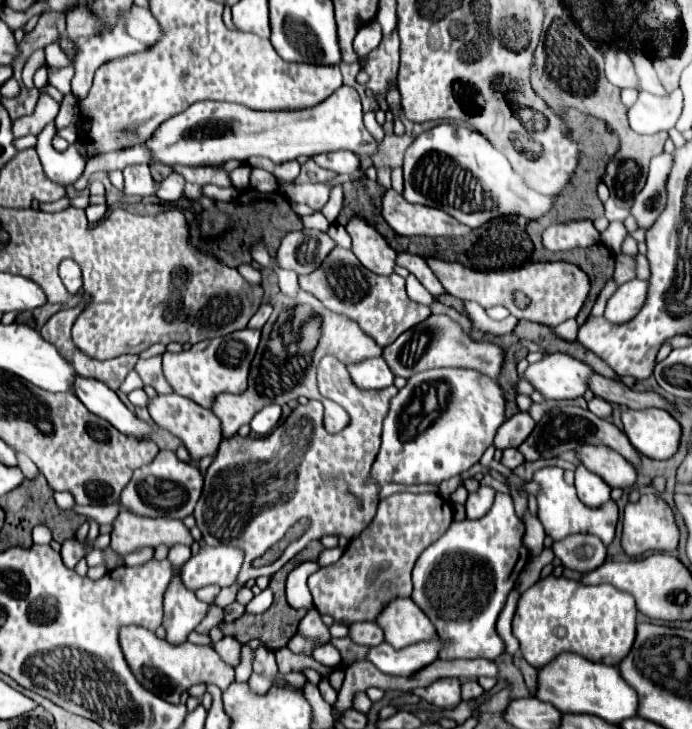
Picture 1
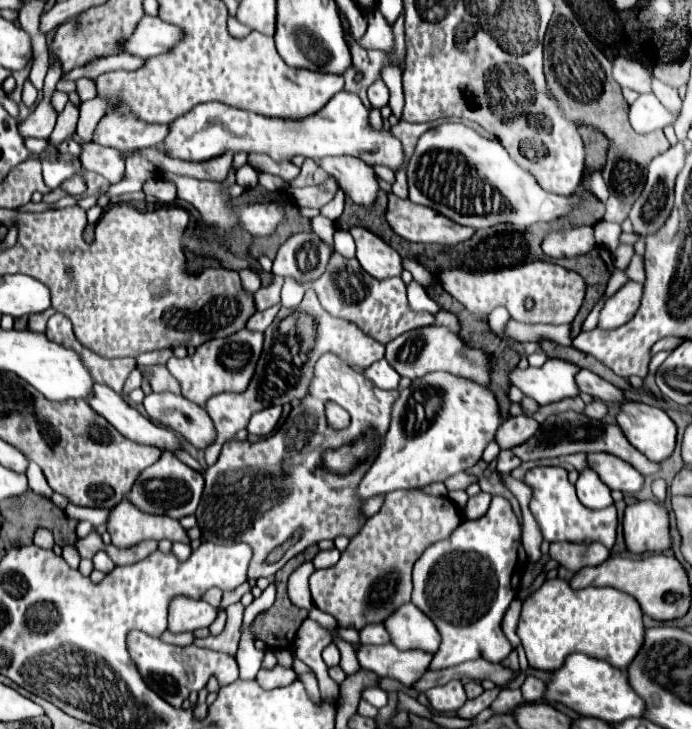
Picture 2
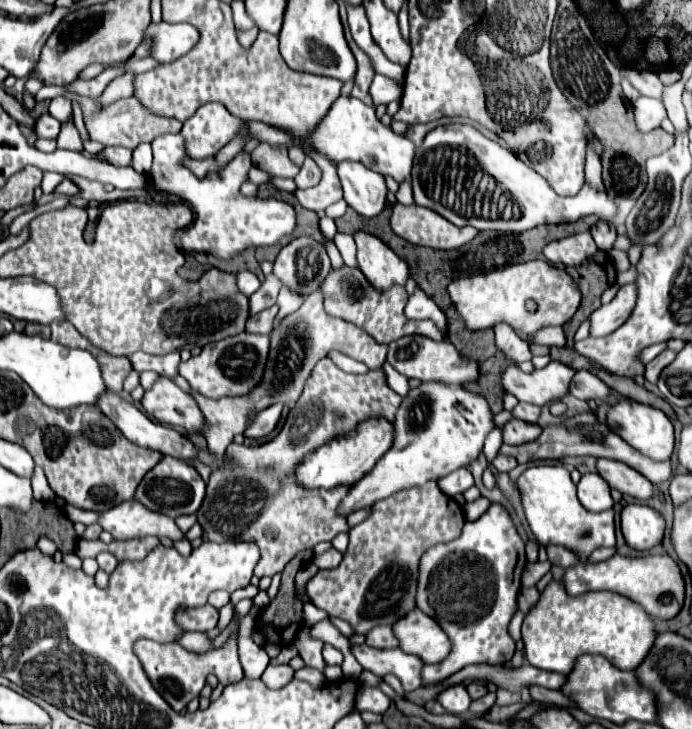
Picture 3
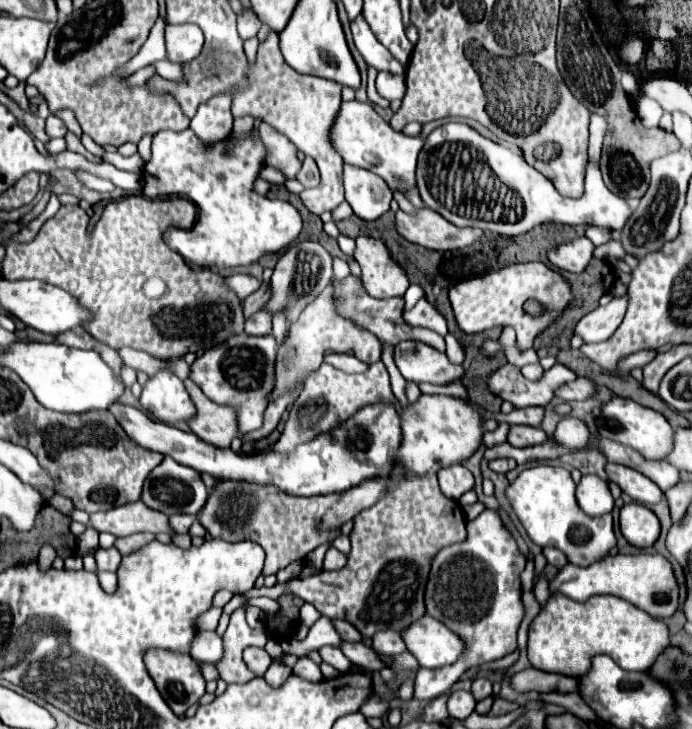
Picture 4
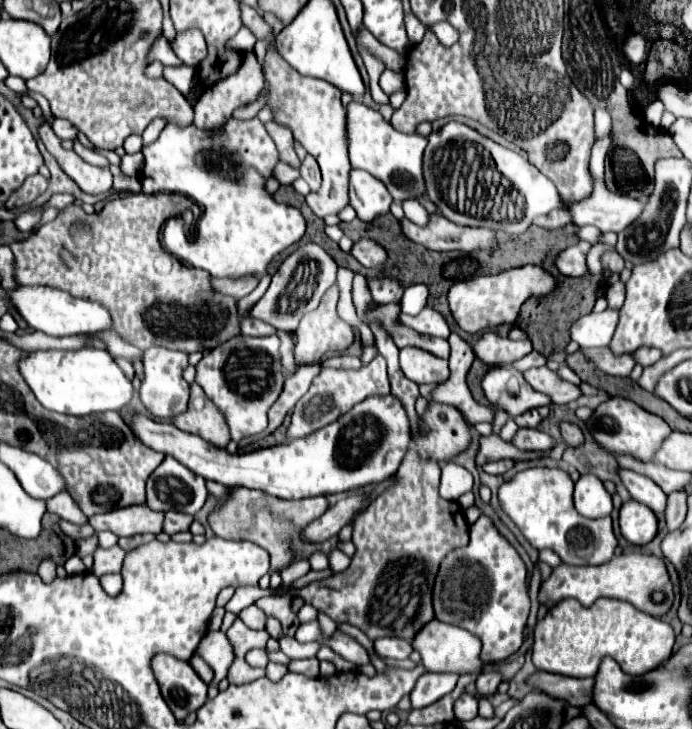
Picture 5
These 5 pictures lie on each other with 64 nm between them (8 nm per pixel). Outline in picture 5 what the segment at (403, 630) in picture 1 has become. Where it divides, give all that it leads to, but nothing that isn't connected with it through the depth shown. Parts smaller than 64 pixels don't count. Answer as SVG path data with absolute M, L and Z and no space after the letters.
M430 620L424 628L420 628L420 632L416 632L416 640L412 640L412 648L420 654L422 658L422 666L430 672L458 672L458 674L466 674L466 672L476 672L482 668L482 660L480 660L480 640L476 636L472 636L470 632L466 632L464 628L452 626L452 624L444 624L440 620Z

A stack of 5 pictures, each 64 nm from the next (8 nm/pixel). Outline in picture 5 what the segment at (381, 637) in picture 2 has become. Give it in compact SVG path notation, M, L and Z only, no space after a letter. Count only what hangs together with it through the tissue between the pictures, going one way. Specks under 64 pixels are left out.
M380 638L374 642L374 648L380 656L398 658L398 660L408 658L412 652L412 646L406 640L396 640L396 638Z

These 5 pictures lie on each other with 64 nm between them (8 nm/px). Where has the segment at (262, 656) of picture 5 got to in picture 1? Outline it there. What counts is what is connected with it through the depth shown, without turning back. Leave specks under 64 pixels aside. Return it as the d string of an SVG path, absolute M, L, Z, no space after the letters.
M242 646L242 662L236 666L236 682L246 682L252 674L252 648Z

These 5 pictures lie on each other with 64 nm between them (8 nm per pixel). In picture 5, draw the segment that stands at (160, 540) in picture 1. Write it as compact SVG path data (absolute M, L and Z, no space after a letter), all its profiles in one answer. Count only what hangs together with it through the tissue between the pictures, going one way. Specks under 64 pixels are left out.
M134 504L126 508L116 508L104 514L96 514L88 522L96 532L110 530L116 536L134 536L144 532L158 534L162 532L164 514L150 510L146 504Z

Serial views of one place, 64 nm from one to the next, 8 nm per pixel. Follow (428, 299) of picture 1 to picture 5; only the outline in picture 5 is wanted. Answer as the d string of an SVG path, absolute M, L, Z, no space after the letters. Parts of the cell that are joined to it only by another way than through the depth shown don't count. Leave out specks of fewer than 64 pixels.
M424 306L420 310L420 314L416 314L416 316L400 314L400 322L414 328L420 334L430 334L430 336L440 336L440 338L448 338L448 334L450 334L444 316L436 310L432 310L430 306Z

